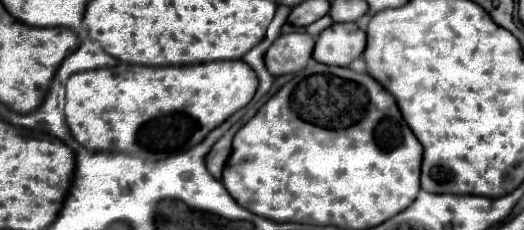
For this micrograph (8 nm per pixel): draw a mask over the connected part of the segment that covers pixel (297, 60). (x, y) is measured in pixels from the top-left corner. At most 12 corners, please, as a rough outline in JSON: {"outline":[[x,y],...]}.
{"outline":[[307,32],[279,36],[265,54],[273,76],[301,72],[315,40]]}

